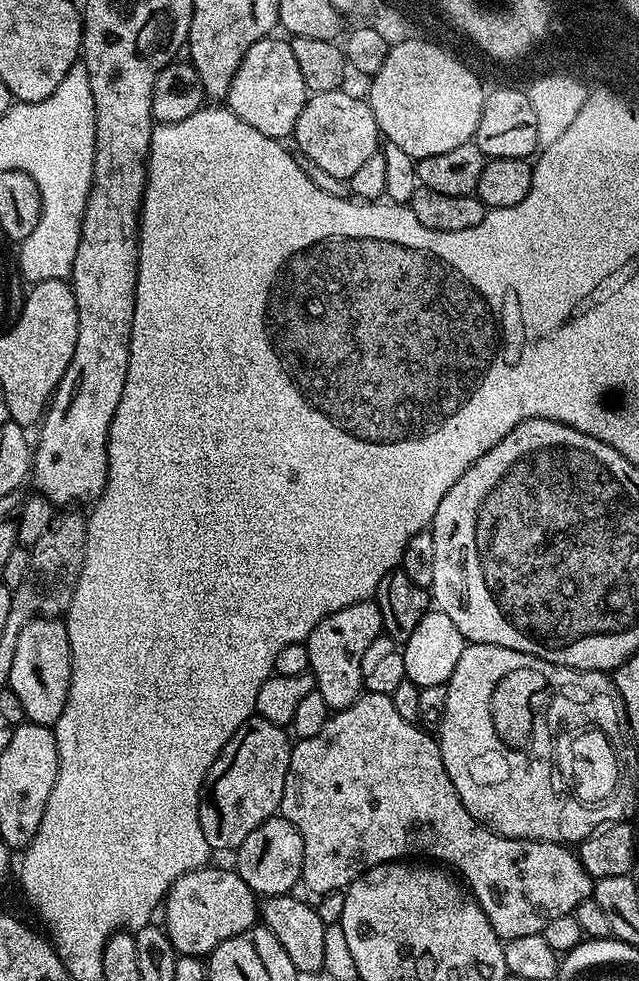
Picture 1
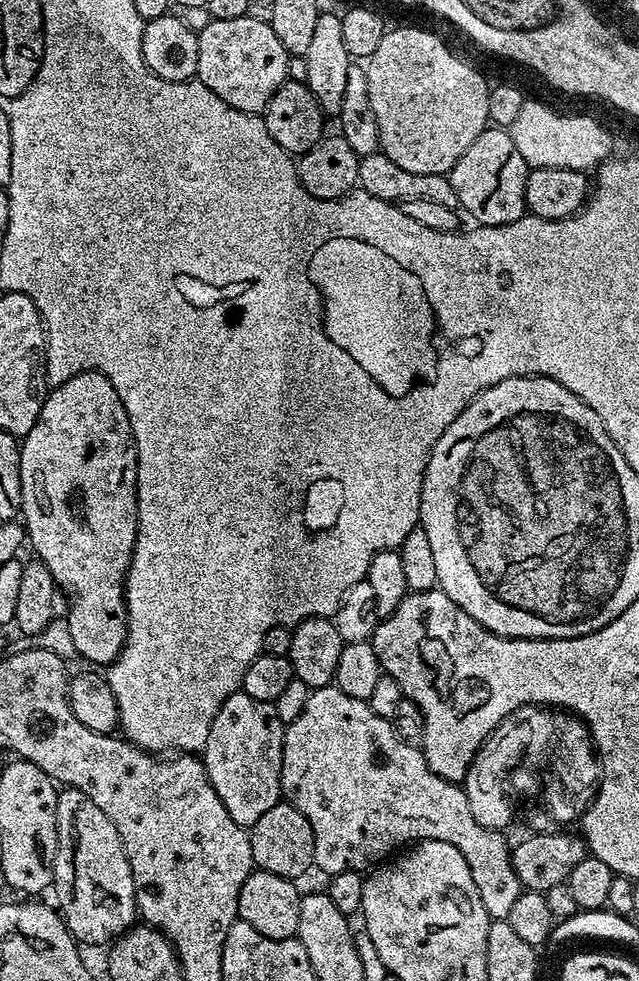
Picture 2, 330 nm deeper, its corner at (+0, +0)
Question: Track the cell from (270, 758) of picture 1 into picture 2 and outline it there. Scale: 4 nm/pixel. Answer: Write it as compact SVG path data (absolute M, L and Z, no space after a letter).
M238 691L230 694L226 702L214 714L214 722L210 726L210 734L206 734L206 746L202 750L204 769L210 778L210 786L222 798L222 806L226 806L226 814L238 822L238 826L251 830L270 810L270 806L281 803L280 775L282 774L282 754L284 753L284 730L286 725L278 718L275 703L258 702L258 698L250 698L250 694Z

